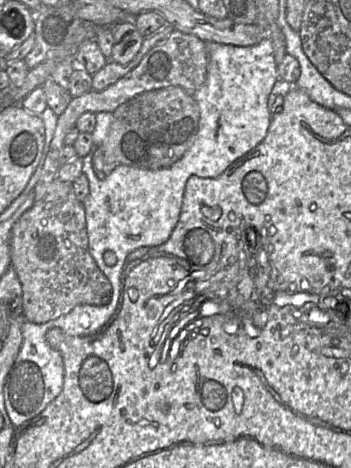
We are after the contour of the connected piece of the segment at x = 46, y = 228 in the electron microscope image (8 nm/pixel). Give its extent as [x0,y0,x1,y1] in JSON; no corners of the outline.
[10,178,112,324]

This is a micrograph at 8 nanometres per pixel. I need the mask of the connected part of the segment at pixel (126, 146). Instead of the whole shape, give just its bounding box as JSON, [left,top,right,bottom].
[93,86,200,179]

